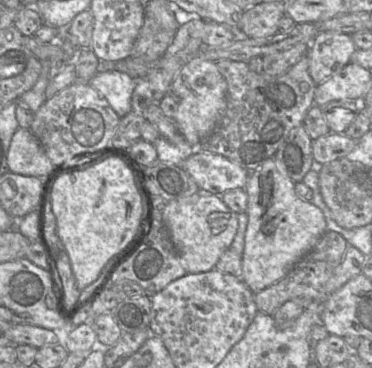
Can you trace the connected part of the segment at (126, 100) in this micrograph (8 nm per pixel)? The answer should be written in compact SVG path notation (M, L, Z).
M101 62L101 68L90 81L90 85L101 93L120 118L126 116L132 105L132 96L136 87L136 79L127 73L106 69Z

